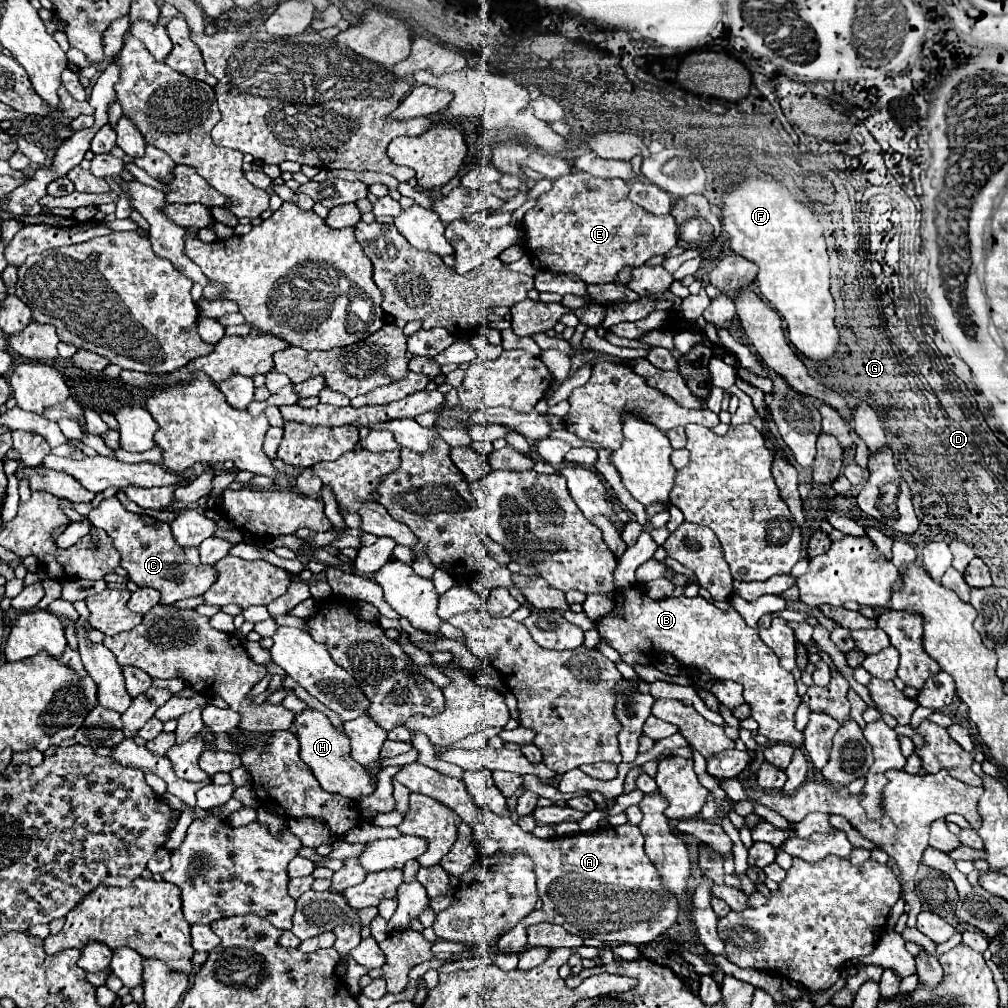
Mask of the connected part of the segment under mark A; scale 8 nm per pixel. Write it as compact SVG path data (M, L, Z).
M419 762L405 766L395 778L411 792L427 794L458 813L461 820L472 828L475 841L480 843L482 837L493 838L501 842L501 852L525 852L533 858L537 890L543 900L543 908L533 910L529 916L525 916L525 920L521 920L521 924L517 924L517 928L501 936L497 942L499 952L523 952L527 948L525 928L539 922L555 922L581 938L591 936L601 942L629 942L635 946L655 940L677 922L677 898L673 892L661 886L659 872L643 852L643 836L637 826L609 826L591 834L577 834L559 838L557 842L547 842L523 832L509 816L497 816L477 808L477 804L469 800L465 784L461 784L457 778L445 776Z

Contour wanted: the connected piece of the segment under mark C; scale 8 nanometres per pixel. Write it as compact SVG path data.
M117 496L105 498L99 506L95 506L89 512L87 518L95 528L101 528L109 534L109 538L113 540L113 548L121 554L121 568L125 568L127 576L137 586L149 586L149 588L159 590L163 604L173 604L183 598L201 596L217 580L215 566L197 564L199 550L179 546L173 538L169 524L165 522L147 524L139 514L127 512L117 500Z

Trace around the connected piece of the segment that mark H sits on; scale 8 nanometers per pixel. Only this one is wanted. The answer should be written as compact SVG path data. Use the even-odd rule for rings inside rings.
M305 708L305 712L297 714L293 720L293 732L299 738L299 756L311 768L315 778L319 780L321 788L327 792L337 792L345 798L359 800L365 794L371 794L375 788L369 780L369 774L349 756L349 736L335 728L331 720L317 710Z

